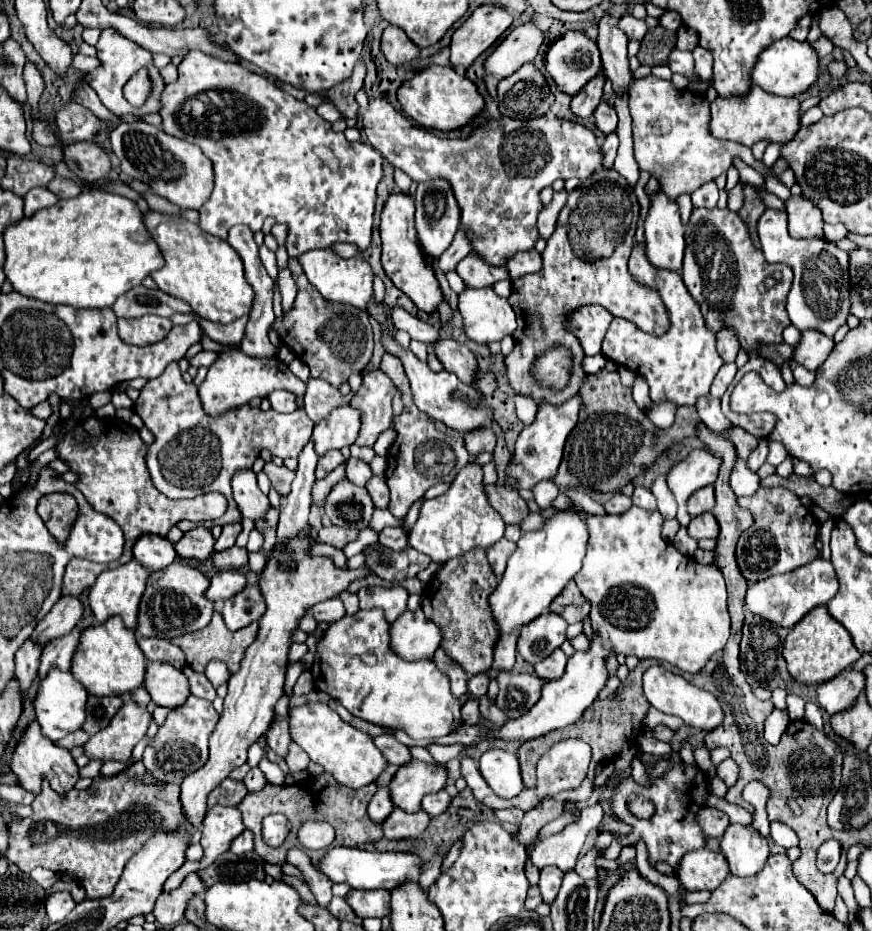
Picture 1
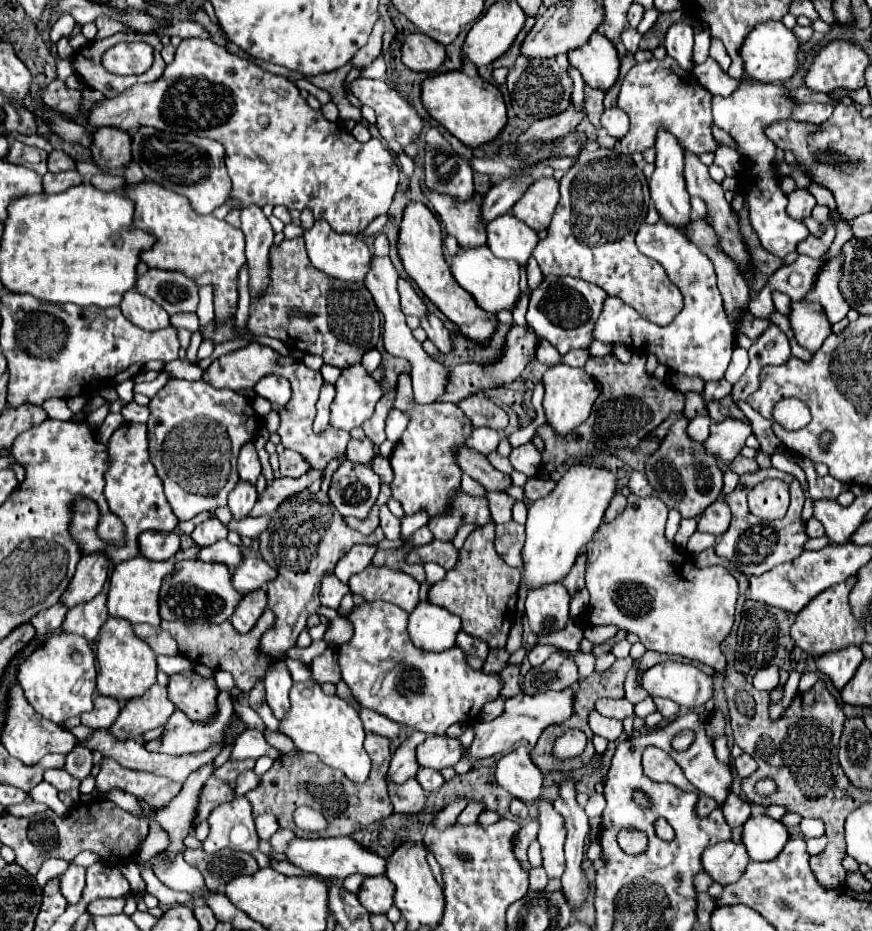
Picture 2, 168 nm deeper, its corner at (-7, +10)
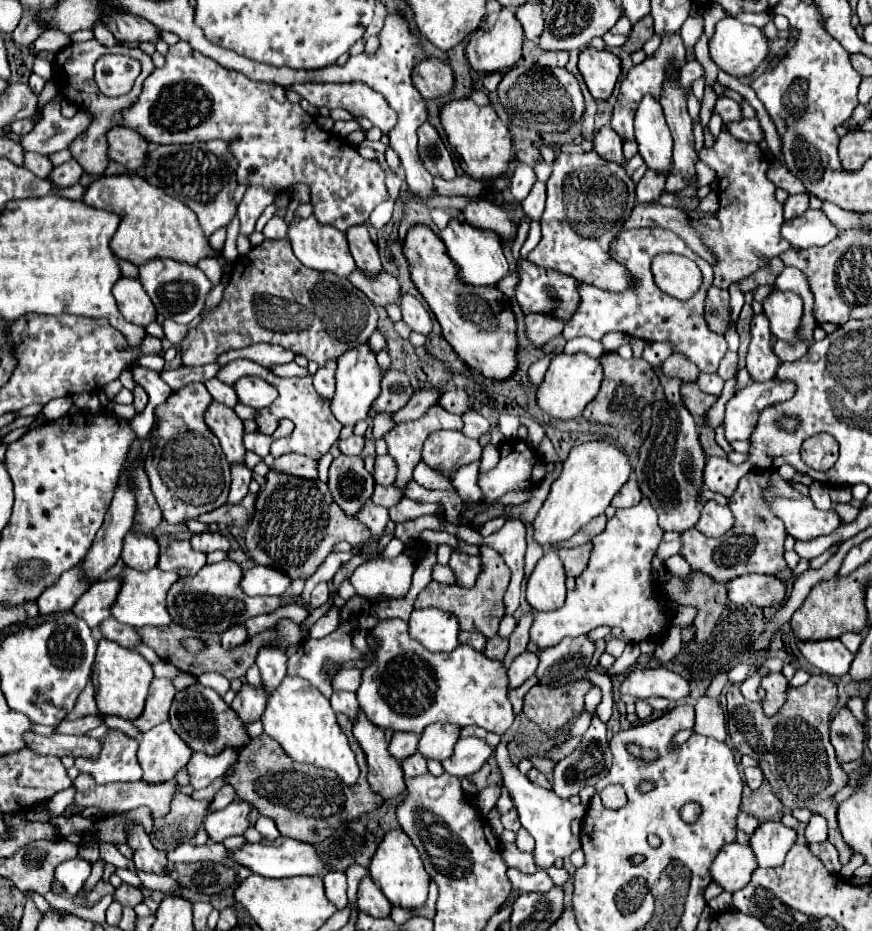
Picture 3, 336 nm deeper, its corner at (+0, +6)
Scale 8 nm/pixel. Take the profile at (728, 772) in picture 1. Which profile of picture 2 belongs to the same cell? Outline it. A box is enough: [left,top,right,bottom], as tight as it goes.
[734,753,758,777]

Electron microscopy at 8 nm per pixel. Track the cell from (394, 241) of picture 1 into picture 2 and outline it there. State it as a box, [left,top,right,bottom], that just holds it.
[398,203,498,347]

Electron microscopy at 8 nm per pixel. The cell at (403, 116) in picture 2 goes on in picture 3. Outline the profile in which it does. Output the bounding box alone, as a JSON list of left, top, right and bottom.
[289,83,395,135]

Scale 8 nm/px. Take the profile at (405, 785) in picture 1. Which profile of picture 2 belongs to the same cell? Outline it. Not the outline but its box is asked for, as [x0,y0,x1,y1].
[416,735,462,769]

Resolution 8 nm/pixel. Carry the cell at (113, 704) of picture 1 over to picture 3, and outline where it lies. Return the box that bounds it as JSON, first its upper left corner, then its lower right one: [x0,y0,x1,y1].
[57,713,105,735]

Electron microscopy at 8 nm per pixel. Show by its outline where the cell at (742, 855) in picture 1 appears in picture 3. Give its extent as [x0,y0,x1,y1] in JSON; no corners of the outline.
[749,821,797,867]

